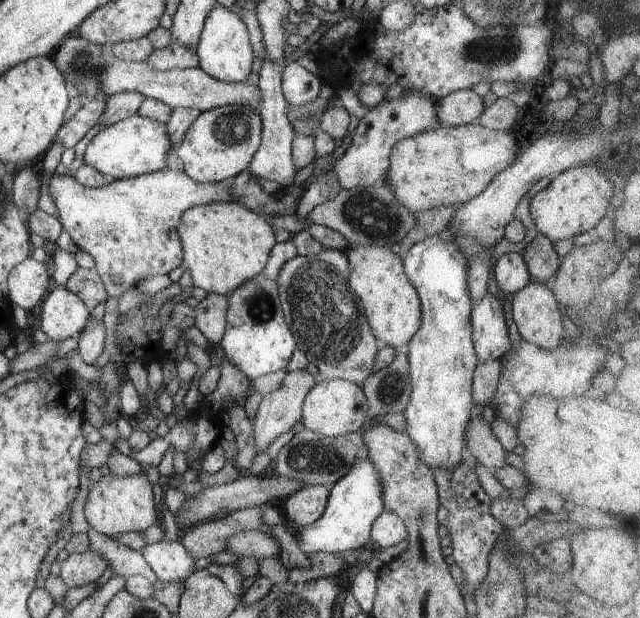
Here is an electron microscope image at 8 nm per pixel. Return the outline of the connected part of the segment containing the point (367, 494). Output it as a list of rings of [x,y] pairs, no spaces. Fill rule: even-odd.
[[[361,453],[352,465],[349,473],[336,481],[330,487],[323,515],[309,525],[301,526],[296,532],[295,539],[306,555],[313,553],[343,553],[343,551],[360,551],[370,540],[370,531],[376,517],[383,513],[383,486],[380,475],[377,473],[371,460]]]

